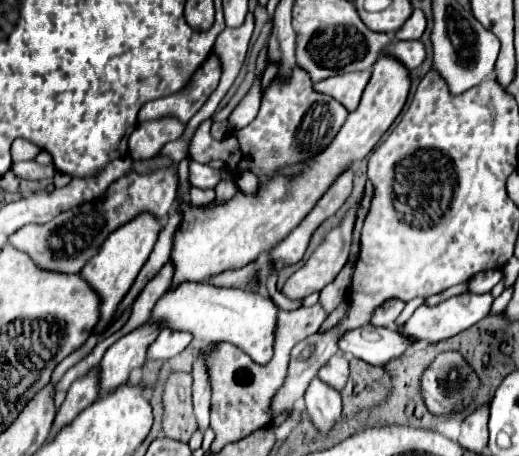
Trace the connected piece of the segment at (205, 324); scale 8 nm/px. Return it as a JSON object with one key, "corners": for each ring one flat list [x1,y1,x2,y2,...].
{"corners":[[182,284,176,290,166,292,154,306,152,318,160,320,164,326,192,332,200,342,232,342,256,362,268,364,274,346,278,308,272,300,260,296,258,292,236,290,236,288,216,288,210,284]]}

